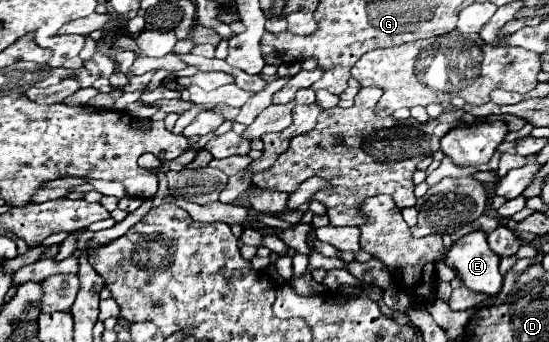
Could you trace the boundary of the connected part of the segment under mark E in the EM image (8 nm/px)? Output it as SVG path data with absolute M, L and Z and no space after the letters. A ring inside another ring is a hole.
M473 230L453 242L445 256L445 264L455 268L457 278L465 288L483 294L497 294L501 290L499 256L487 244L487 232Z

